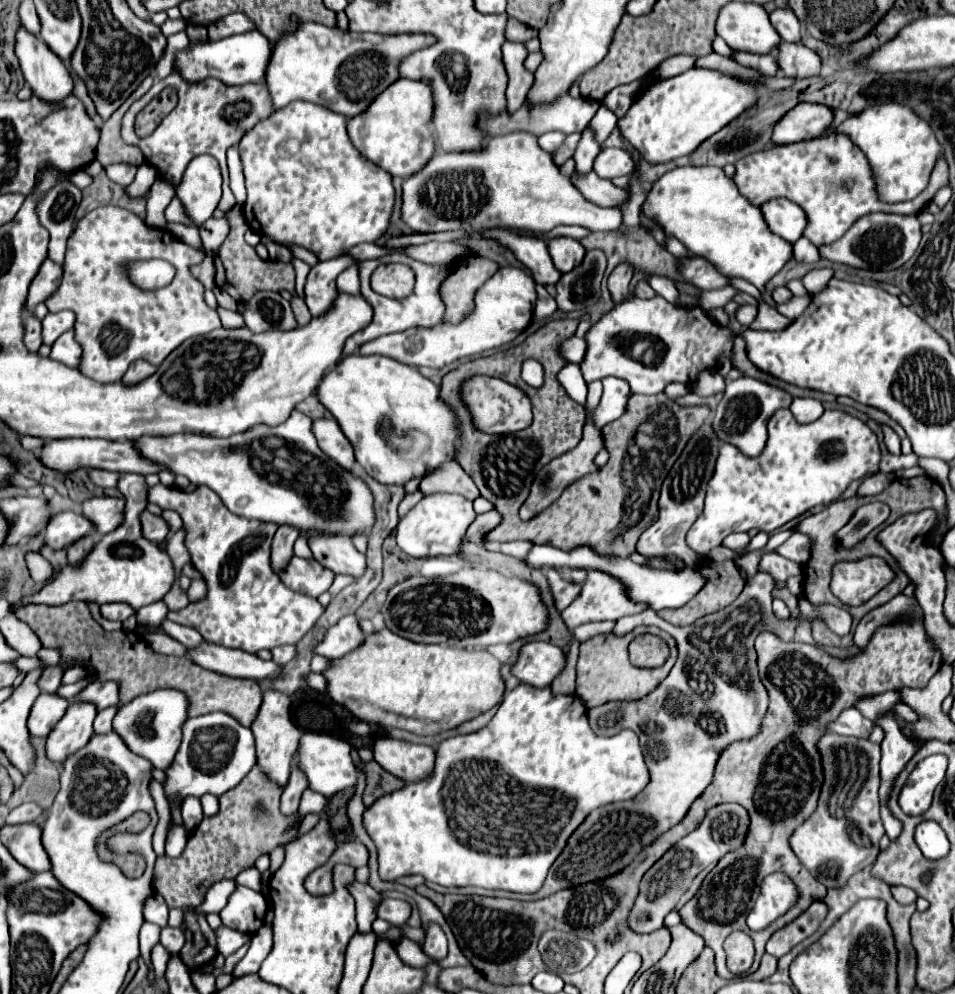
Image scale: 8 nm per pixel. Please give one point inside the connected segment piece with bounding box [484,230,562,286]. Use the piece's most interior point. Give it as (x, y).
(532, 252)

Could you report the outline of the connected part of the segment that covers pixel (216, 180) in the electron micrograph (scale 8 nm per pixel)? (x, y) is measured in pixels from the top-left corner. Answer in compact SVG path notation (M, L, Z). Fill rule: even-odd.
M196 156L186 172L176 196L184 204L188 218L200 226L216 210L222 196L222 176L220 166L212 156Z

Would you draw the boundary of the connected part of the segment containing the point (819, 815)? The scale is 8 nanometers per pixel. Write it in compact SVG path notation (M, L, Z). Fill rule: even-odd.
M826 732L820 738L820 754L824 756L824 788L820 804L808 824L796 828L790 846L808 872L826 888L842 888L852 874L872 864L878 854L878 840L884 834L878 816L878 788L880 788L880 746L870 740L848 738ZM868 842L870 846L858 846Z

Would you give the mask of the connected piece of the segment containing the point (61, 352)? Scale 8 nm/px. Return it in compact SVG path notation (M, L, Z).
M64 332L64 336L60 336L60 340L56 340L56 344L52 346L50 358L56 362L62 362L66 366L72 366L72 368L80 366L82 348L80 348L80 344L76 344L74 332Z

